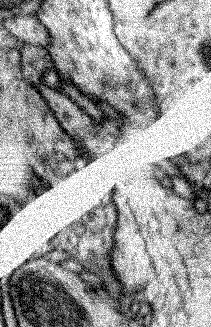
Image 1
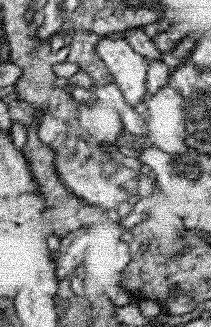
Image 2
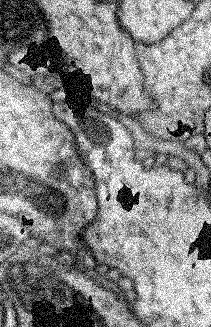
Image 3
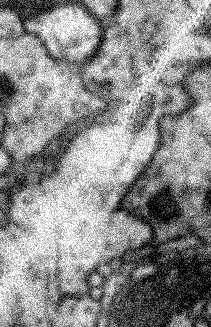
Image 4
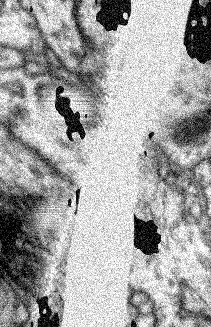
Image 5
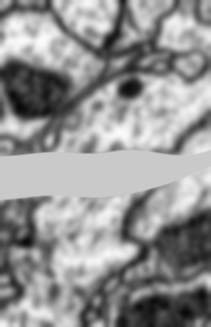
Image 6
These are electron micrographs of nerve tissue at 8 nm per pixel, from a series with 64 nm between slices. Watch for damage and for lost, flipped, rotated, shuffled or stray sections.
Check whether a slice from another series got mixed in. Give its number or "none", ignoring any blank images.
2

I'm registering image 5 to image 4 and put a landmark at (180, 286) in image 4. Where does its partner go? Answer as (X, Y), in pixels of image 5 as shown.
(34, 280)

